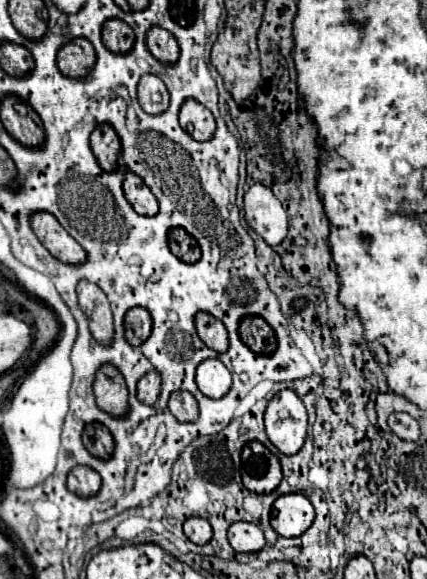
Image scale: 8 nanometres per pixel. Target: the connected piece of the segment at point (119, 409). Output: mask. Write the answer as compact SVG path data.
M106 363L96 371L94 377L94 397L96 405L110 415L124 415L128 411L128 389L122 373Z

